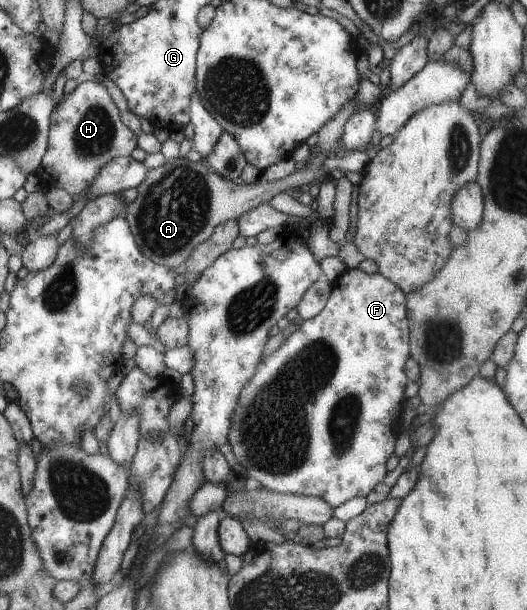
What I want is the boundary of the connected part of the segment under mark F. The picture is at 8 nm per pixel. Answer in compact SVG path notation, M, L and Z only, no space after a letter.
M357 267L348 268L342 275L339 275L333 283L323 310L313 318L303 320L297 331L293 331L289 337L286 337L285 341L273 353L269 353L263 361L260 360L253 376L240 390L233 412L229 417L229 430L226 436L226 449L233 452L236 460L235 469L240 476L243 479L251 478L257 481L265 490L281 494L317 497L331 510L349 499L365 498L369 491L384 478L386 461L394 451L394 444L400 432L399 421L401 421L405 403L403 389L407 383L405 373L403 373L403 363L409 358L407 355L408 326L405 294L391 281L379 273L363 273Z

